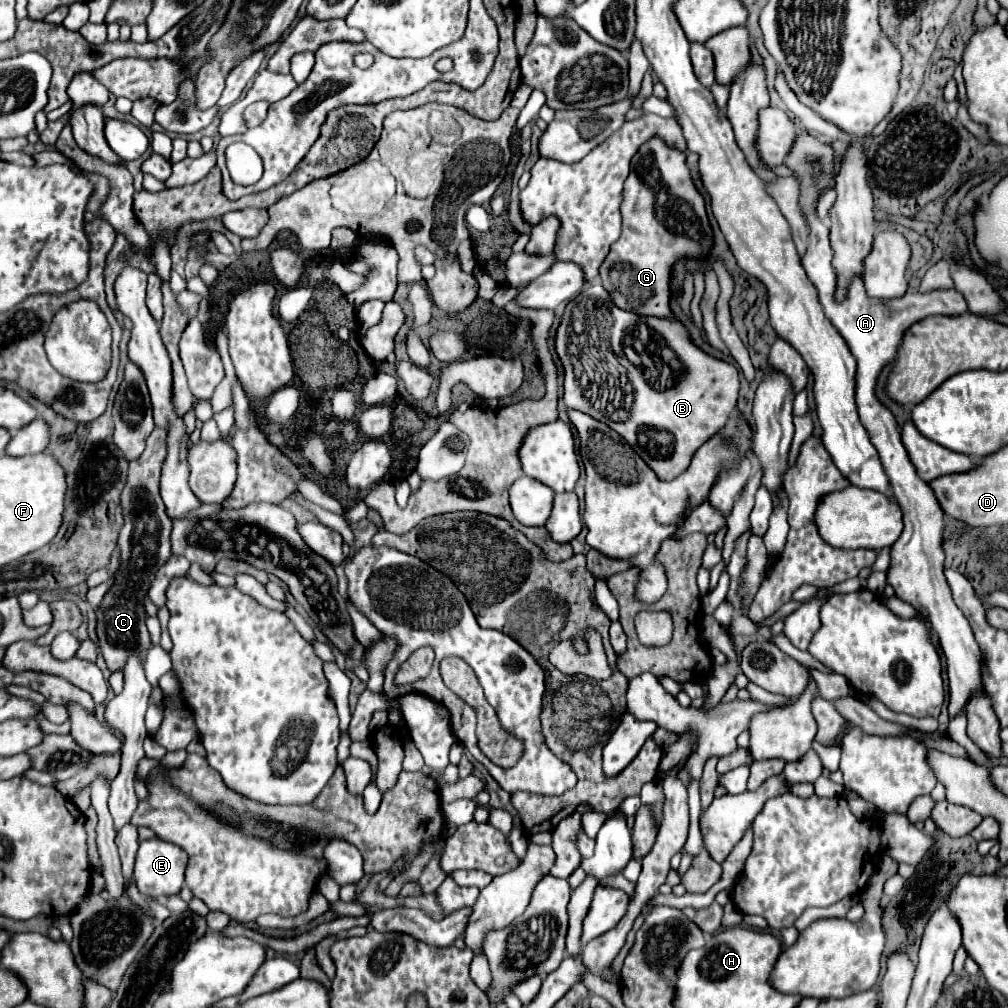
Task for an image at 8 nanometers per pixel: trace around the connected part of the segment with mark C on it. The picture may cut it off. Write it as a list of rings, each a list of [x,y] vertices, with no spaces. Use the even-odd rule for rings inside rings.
[[[155,428],[151,432],[147,448],[139,460],[129,462],[127,484],[121,492],[121,510],[123,510],[123,526],[119,532],[119,550],[121,550],[121,568],[115,574],[115,582],[107,596],[103,598],[103,606],[97,612],[97,636],[101,654],[109,666],[109,670],[121,670],[123,660],[127,660],[127,652],[139,652],[139,656],[147,656],[151,648],[149,632],[145,628],[145,610],[141,598],[145,598],[149,582],[155,578],[157,566],[161,566],[171,556],[171,518],[167,516],[165,504],[159,496],[159,476],[161,464],[167,454],[165,432]]]

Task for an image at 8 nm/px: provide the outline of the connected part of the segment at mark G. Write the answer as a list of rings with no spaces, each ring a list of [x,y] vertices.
[[[663,140],[643,144],[631,160],[631,174],[625,180],[623,196],[623,232],[599,268],[603,288],[623,310],[669,318],[669,272],[673,262],[687,256],[707,258],[713,248],[705,202],[689,176],[685,154],[667,148]]]

